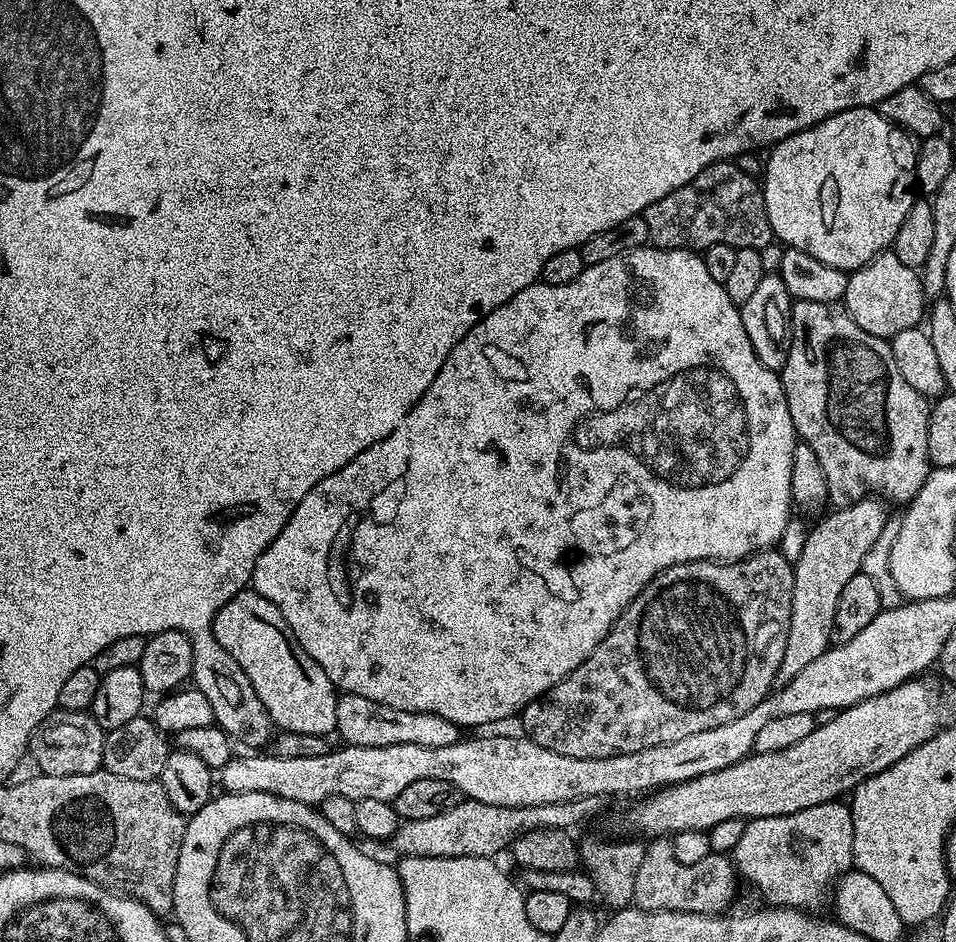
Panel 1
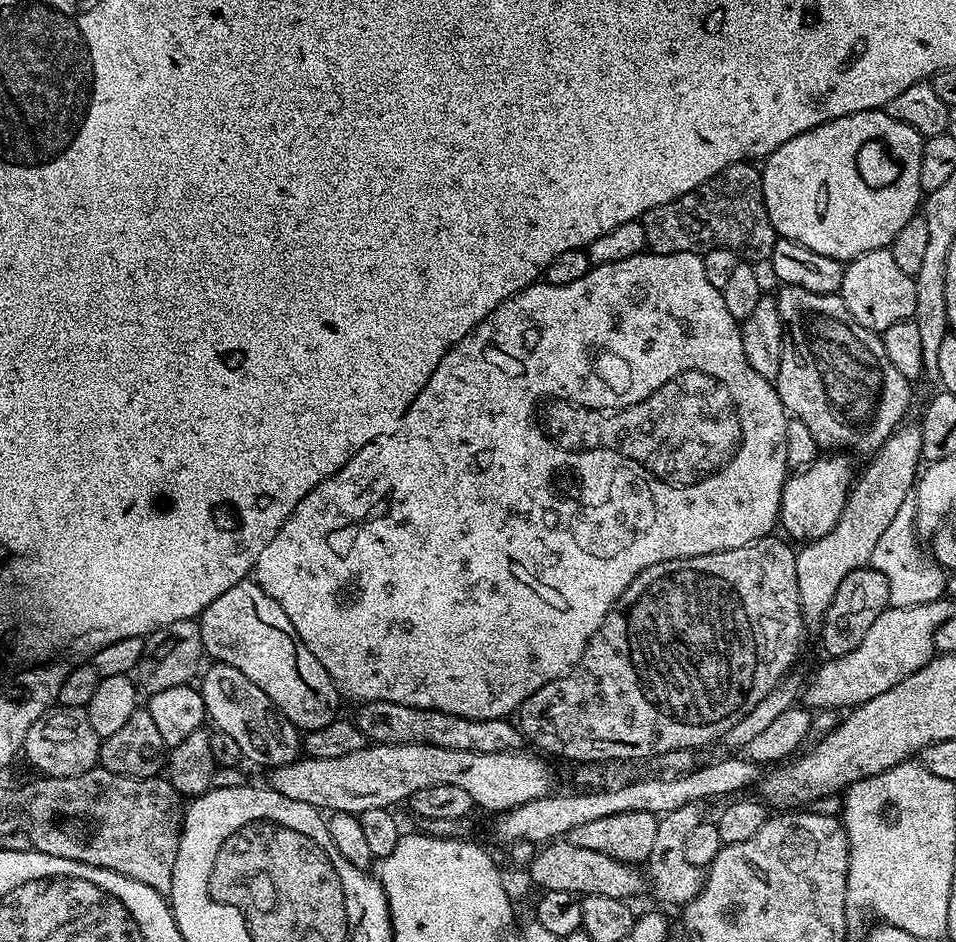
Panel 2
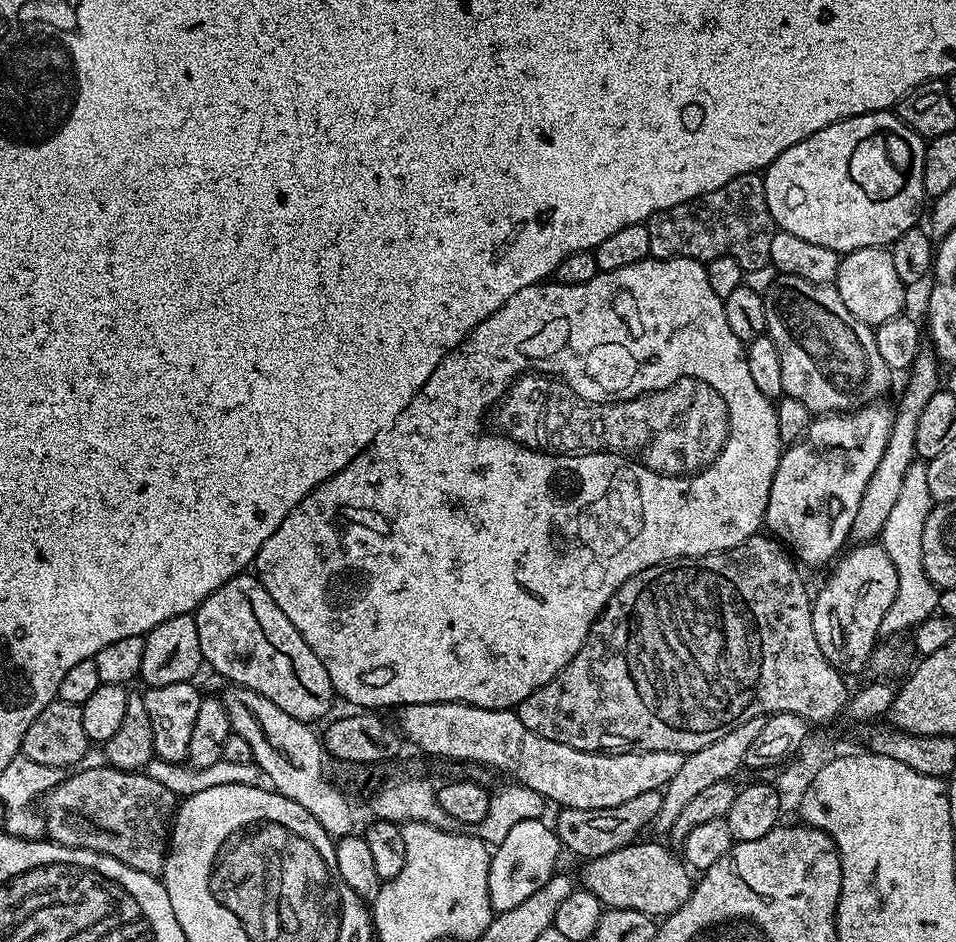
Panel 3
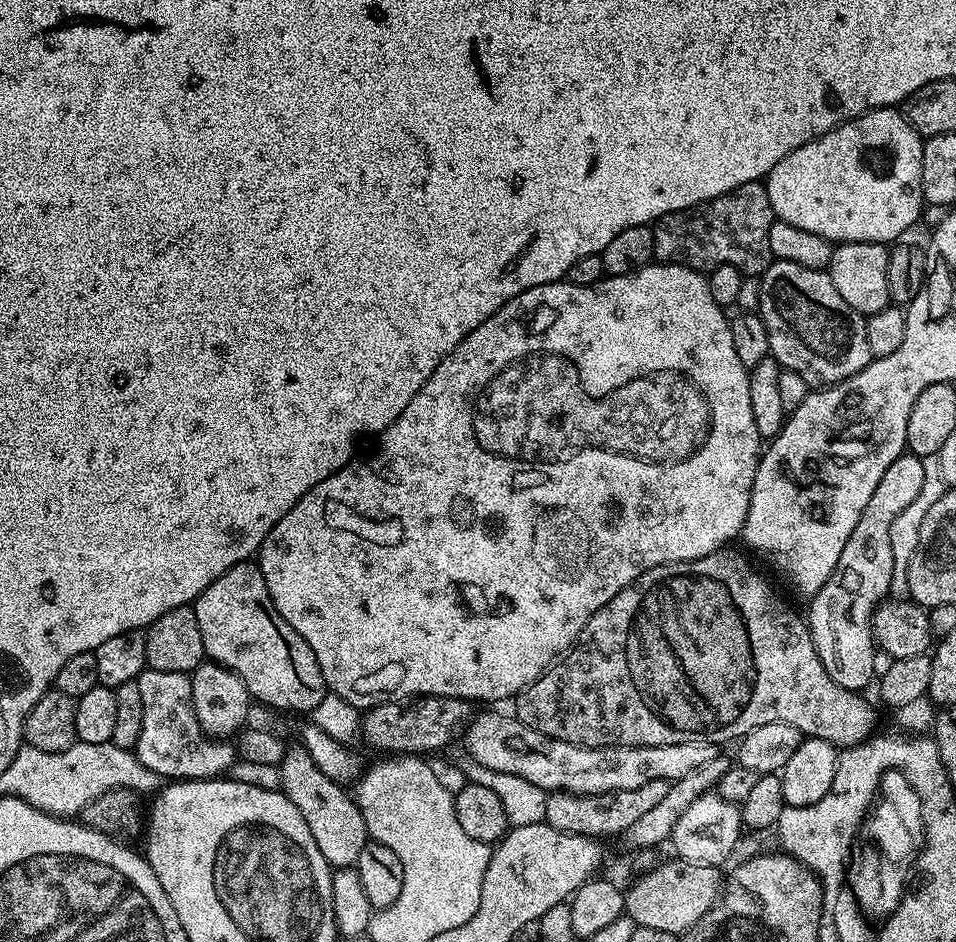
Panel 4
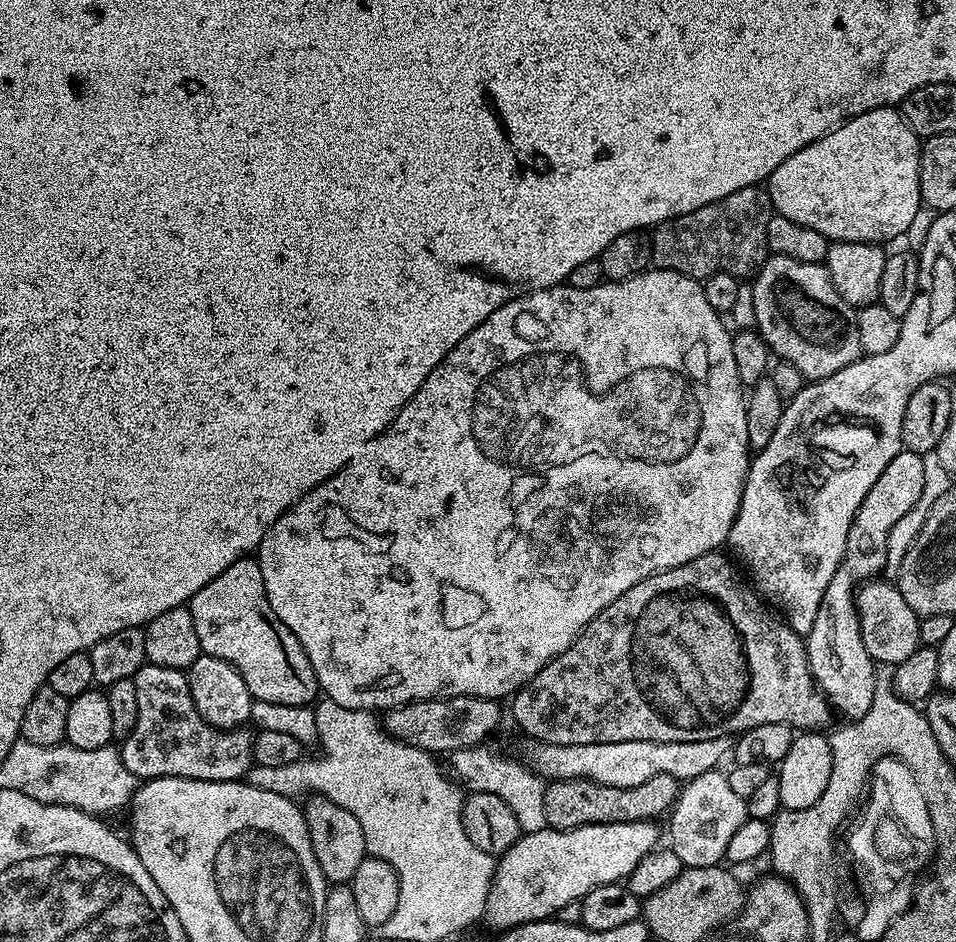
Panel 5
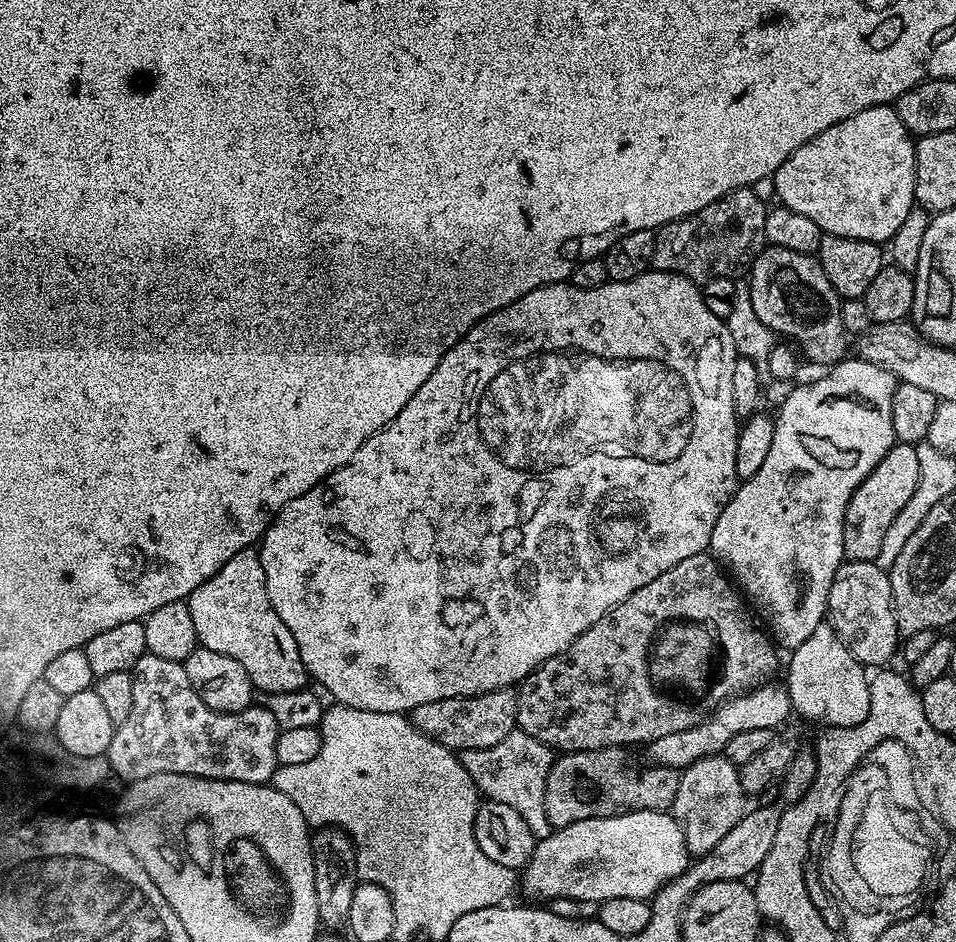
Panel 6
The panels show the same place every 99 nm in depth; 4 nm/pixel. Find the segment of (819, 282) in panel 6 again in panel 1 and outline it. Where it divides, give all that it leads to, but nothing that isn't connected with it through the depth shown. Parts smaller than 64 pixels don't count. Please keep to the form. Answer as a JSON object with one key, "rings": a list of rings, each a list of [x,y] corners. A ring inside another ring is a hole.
{"rings":[[[797,300],[792,305],[792,341],[786,358],[786,366],[782,370],[782,379],[790,418],[793,426],[796,427],[797,437],[803,443],[808,444],[810,450],[814,450],[815,456],[818,457],[818,463],[822,465],[822,470],[826,474],[828,498],[833,509],[845,508],[871,496],[883,498],[885,501],[893,500],[894,503],[900,504],[899,506],[907,506],[916,497],[918,490],[922,490],[930,471],[928,443],[926,442],[930,400],[929,397],[918,394],[918,390],[914,390],[914,386],[909,386],[906,378],[902,378],[898,365],[894,363],[892,345],[885,337],[866,334],[866,330],[862,330],[862,326],[858,326],[858,322],[854,322],[854,318],[850,318],[850,314],[843,307],[826,302]]]}

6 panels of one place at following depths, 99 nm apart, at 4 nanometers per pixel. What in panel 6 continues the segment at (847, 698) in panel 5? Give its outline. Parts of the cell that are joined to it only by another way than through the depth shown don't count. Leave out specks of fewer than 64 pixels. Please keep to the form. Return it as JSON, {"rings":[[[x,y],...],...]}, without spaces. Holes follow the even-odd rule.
{"rings":[[[893,444],[891,450],[870,470],[870,474],[854,490],[850,502],[846,506],[846,518],[842,526],[842,542],[844,554],[848,560],[870,560],[878,558],[878,550],[882,547],[886,529],[894,522],[895,516],[901,512],[902,506],[910,502],[914,495],[914,486],[918,486],[918,454],[915,444]],[[825,622],[817,626],[814,634],[802,642],[802,646],[791,649],[788,660],[788,680],[786,687],[788,697],[792,703],[792,711],[798,717],[805,716],[808,720],[817,720],[820,726],[829,728],[845,728],[846,726],[858,726],[866,714],[870,714],[870,676],[865,665],[858,663],[854,654],[838,638],[838,634],[832,628],[832,625]]]}

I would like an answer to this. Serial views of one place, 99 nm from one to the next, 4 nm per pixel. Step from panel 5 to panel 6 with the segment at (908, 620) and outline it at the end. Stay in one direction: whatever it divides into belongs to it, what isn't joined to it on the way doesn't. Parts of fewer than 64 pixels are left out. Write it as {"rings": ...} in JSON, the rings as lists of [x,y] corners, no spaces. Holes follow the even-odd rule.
{"rings":[[[848,560],[847,562],[840,565],[840,568],[834,574],[834,582],[830,586],[828,591],[828,610],[826,613],[827,623],[832,625],[834,631],[838,634],[838,638],[843,642],[845,646],[850,650],[850,654],[854,654],[854,658],[858,663],[865,666],[871,666],[871,664],[880,664],[876,666],[884,666],[888,659],[892,655],[897,655],[898,649],[902,644],[902,637],[898,630],[898,622],[896,621],[896,607],[892,605],[892,587],[890,586],[890,578],[888,572],[883,568],[879,568],[873,561],[870,560]]]}

